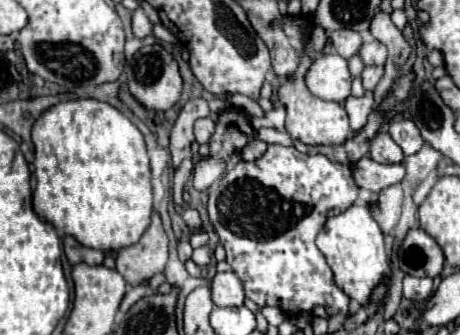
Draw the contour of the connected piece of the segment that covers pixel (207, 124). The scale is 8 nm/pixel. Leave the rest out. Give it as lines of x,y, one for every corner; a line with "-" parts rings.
199,118
195,122
195,140
199,144
205,144
207,138
211,136
211,130
215,130
215,122
211,118

